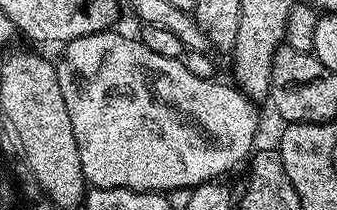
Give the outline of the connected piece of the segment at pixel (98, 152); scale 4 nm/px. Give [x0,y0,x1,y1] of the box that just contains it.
[56,31,258,191]

